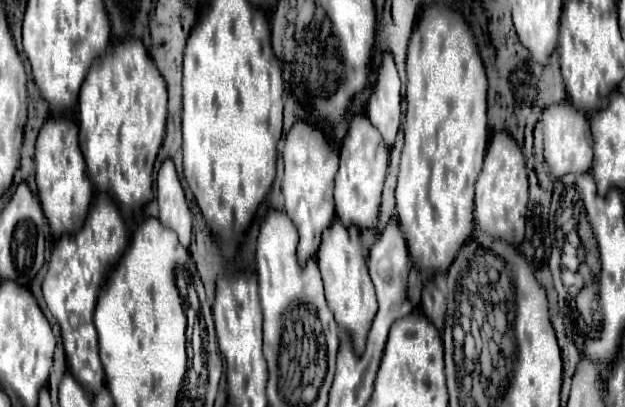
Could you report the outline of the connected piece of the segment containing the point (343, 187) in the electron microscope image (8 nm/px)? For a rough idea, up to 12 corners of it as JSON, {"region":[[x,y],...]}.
{"region":[[364,113],[340,149],[336,213],[376,227],[390,151]]}

